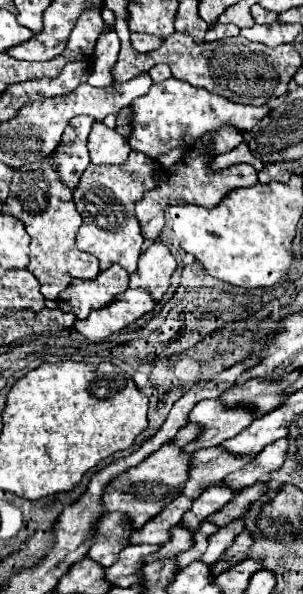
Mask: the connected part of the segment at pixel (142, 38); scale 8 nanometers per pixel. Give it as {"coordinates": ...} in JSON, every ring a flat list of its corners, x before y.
{"coordinates":[[131,33,131,45,139,51,139,53,149,53,159,49,159,45,163,43,161,37,155,35,139,35,139,33]]}

